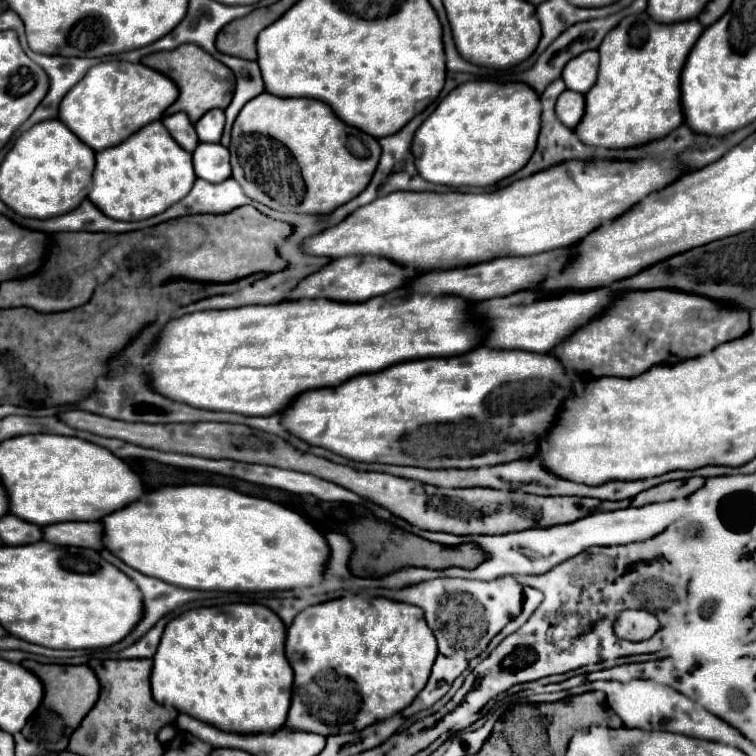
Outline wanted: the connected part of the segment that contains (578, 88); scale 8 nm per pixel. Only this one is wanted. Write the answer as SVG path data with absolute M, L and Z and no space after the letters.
M587 50L575 60L569 60L567 66L563 68L563 80L569 90L573 92L589 92L589 88L597 80L597 66L599 66L599 52L597 50Z

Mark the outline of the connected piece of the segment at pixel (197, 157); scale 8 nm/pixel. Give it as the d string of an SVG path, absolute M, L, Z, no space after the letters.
M199 144L193 152L193 166L195 174L207 182L223 182L231 176L229 164L229 150L221 144Z

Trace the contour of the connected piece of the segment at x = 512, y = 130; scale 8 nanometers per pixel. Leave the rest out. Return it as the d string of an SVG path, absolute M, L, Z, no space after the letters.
M473 80L449 92L413 138L419 174L443 186L491 186L521 170L535 152L541 108L535 90L523 82Z

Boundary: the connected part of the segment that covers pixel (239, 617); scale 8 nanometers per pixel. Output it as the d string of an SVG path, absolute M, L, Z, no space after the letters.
M229 604L223 606L223 610L219 606L211 606L211 608L193 608L183 612L185 616L177 616L173 618L161 636L161 644L157 648L157 654L153 656L153 672L151 672L151 690L153 696L159 704L165 706L173 706L179 712L185 712L197 720L203 720L207 724L213 724L225 732L239 732L239 734L259 734L259 732L273 732L279 730L285 722L287 722L287 712L291 706L291 686L293 686L293 672L291 666L285 658L285 634L287 634L287 626L283 624L283 620L267 606L263 604Z

